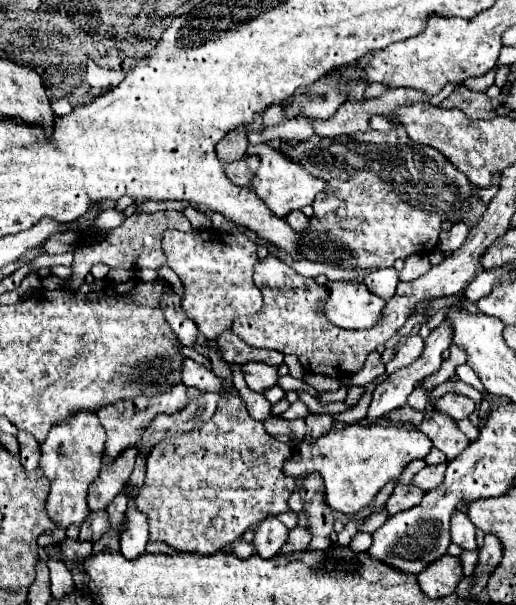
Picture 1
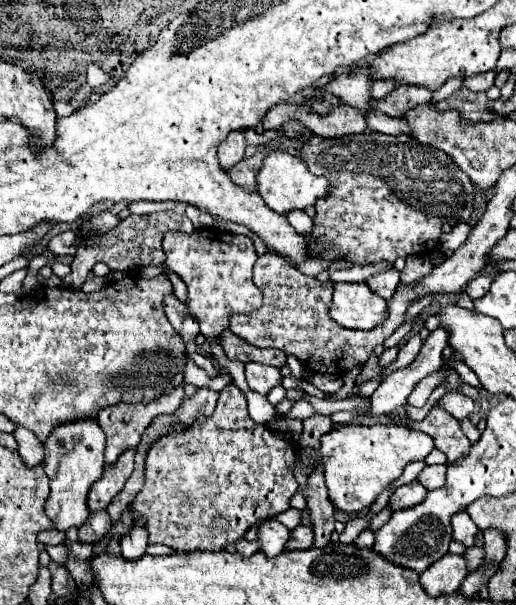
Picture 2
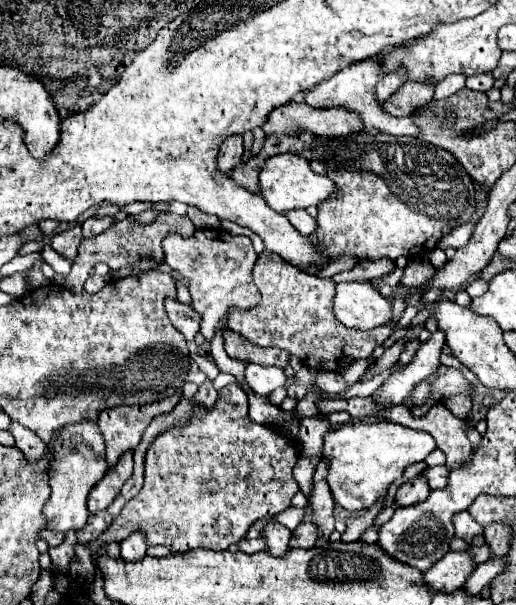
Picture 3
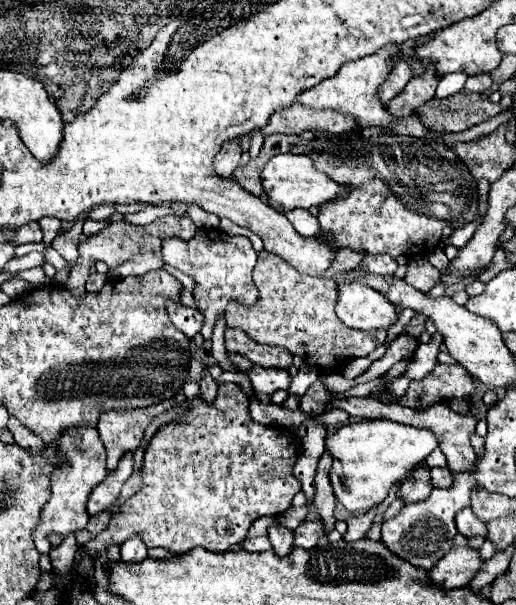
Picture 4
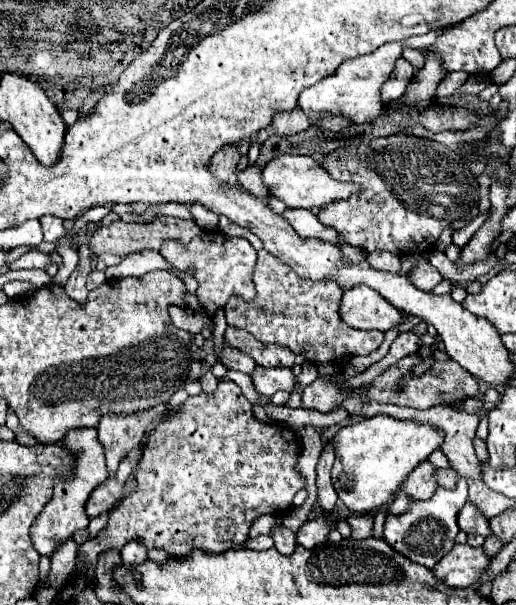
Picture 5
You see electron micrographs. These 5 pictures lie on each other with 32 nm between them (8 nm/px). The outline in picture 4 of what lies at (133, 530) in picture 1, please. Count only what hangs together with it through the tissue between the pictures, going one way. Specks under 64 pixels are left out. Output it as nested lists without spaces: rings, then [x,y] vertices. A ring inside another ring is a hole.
[[[132,536],[130,540],[126,540],[122,544],[120,554],[122,554],[122,562],[126,562],[126,564],[142,562],[146,558],[146,544],[140,540],[140,536]]]

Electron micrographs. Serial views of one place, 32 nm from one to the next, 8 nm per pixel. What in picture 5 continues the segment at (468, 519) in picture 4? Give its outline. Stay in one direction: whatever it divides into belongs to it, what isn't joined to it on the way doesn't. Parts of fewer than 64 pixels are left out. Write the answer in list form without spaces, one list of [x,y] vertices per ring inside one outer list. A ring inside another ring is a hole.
[[[468,502],[462,510],[460,510],[460,516],[458,516],[458,526],[464,530],[464,532],[472,532],[472,534],[480,534],[484,538],[490,536],[490,524],[488,524],[488,518],[484,518],[478,508]]]

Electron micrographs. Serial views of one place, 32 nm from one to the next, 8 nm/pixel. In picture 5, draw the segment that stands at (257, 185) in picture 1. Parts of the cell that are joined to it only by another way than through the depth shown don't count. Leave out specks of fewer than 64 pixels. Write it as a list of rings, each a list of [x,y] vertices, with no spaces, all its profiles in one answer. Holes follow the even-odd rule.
[[[290,154],[278,156],[264,166],[262,178],[264,184],[270,188],[270,194],[280,202],[284,202],[288,208],[312,208],[312,206],[322,208],[324,204],[336,200],[348,200],[350,194],[360,192],[360,184],[340,180],[336,182],[336,178],[328,176],[328,172],[312,156],[290,156]]]

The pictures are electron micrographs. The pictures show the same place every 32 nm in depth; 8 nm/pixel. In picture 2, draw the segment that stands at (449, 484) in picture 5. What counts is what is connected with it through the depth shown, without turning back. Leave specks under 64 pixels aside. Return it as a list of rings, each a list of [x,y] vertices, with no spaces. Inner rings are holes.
[[[426,466],[420,474],[418,474],[418,482],[424,484],[428,490],[434,488],[442,488],[444,486],[444,476],[446,476],[446,466]]]

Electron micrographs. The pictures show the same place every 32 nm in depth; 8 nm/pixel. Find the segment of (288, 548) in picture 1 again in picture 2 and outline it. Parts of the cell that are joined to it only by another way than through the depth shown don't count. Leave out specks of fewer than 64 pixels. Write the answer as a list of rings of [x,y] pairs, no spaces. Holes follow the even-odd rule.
[[[300,524],[292,530],[286,550],[308,550],[308,548],[312,548],[312,528]]]

